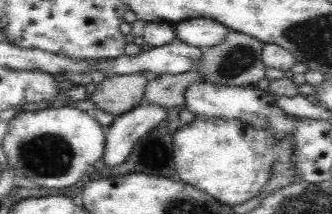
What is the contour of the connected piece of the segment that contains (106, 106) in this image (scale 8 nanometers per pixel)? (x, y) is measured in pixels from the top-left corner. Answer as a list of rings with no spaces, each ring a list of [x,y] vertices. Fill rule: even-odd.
[[[142,74],[108,77],[97,85],[90,98],[96,109],[114,116],[122,115],[142,104],[148,81]]]

